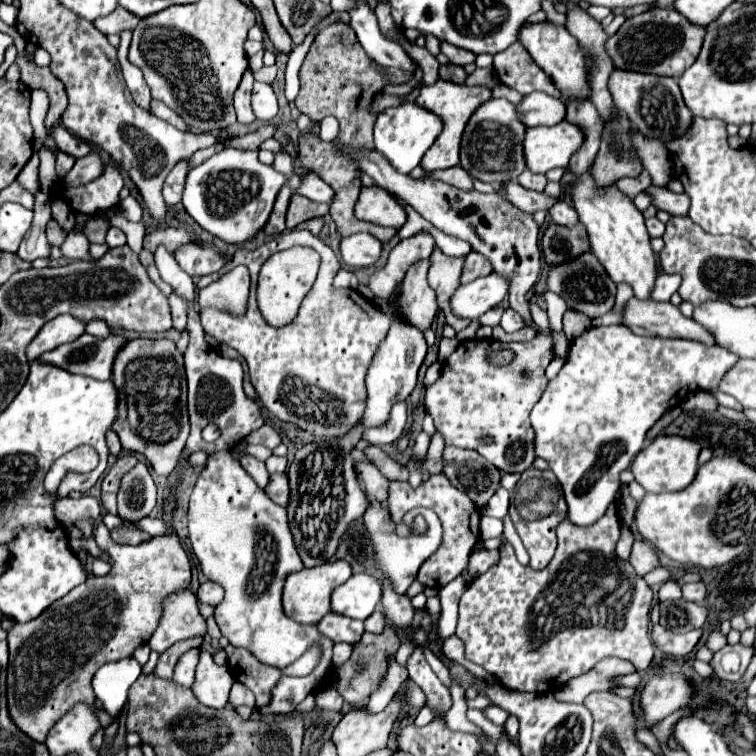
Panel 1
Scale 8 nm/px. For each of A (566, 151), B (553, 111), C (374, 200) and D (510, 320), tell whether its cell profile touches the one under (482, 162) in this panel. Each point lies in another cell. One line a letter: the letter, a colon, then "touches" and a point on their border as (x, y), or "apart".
A: touches (523, 149)
B: touches (519, 118)
C: apart
D: apart

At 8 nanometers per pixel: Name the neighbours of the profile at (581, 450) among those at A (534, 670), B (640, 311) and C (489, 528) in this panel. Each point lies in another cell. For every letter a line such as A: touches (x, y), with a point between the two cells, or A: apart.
A: touches (590, 524)
B: touches (664, 336)
C: apart

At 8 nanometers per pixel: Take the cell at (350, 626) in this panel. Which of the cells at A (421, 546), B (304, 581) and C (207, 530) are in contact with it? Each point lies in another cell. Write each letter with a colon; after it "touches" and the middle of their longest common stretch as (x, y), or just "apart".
A: apart
B: touches (323, 616)
C: touches (325, 634)

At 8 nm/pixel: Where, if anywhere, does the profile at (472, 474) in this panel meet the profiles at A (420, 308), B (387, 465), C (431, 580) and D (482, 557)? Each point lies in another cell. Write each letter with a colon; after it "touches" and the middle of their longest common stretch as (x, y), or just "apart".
A: apart
B: apart
C: touches (460, 489)
D: apart

